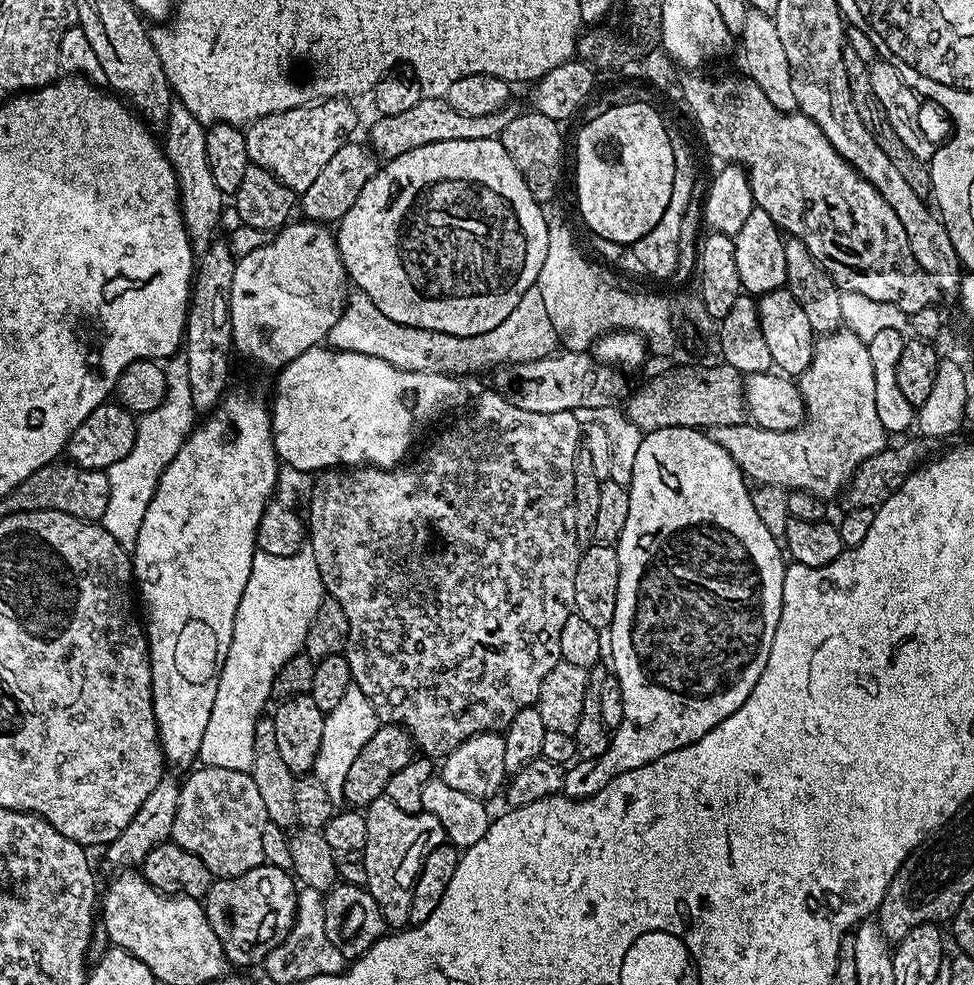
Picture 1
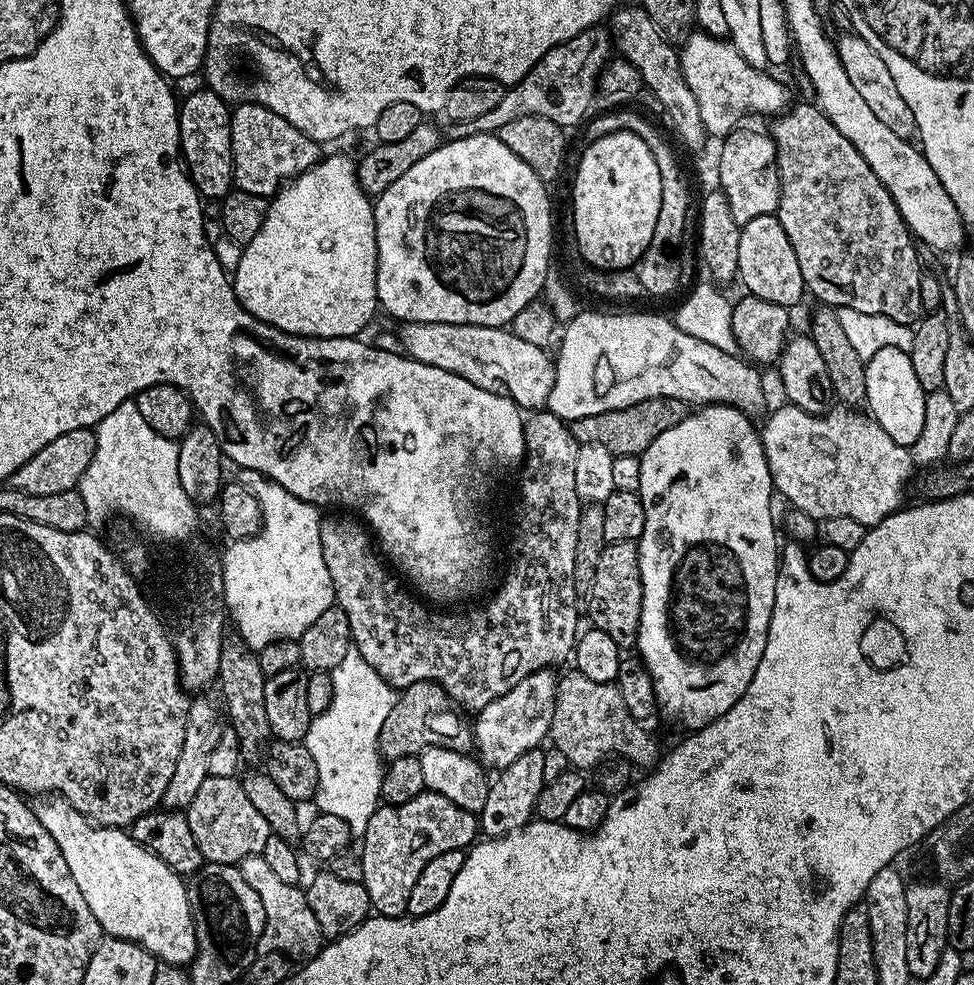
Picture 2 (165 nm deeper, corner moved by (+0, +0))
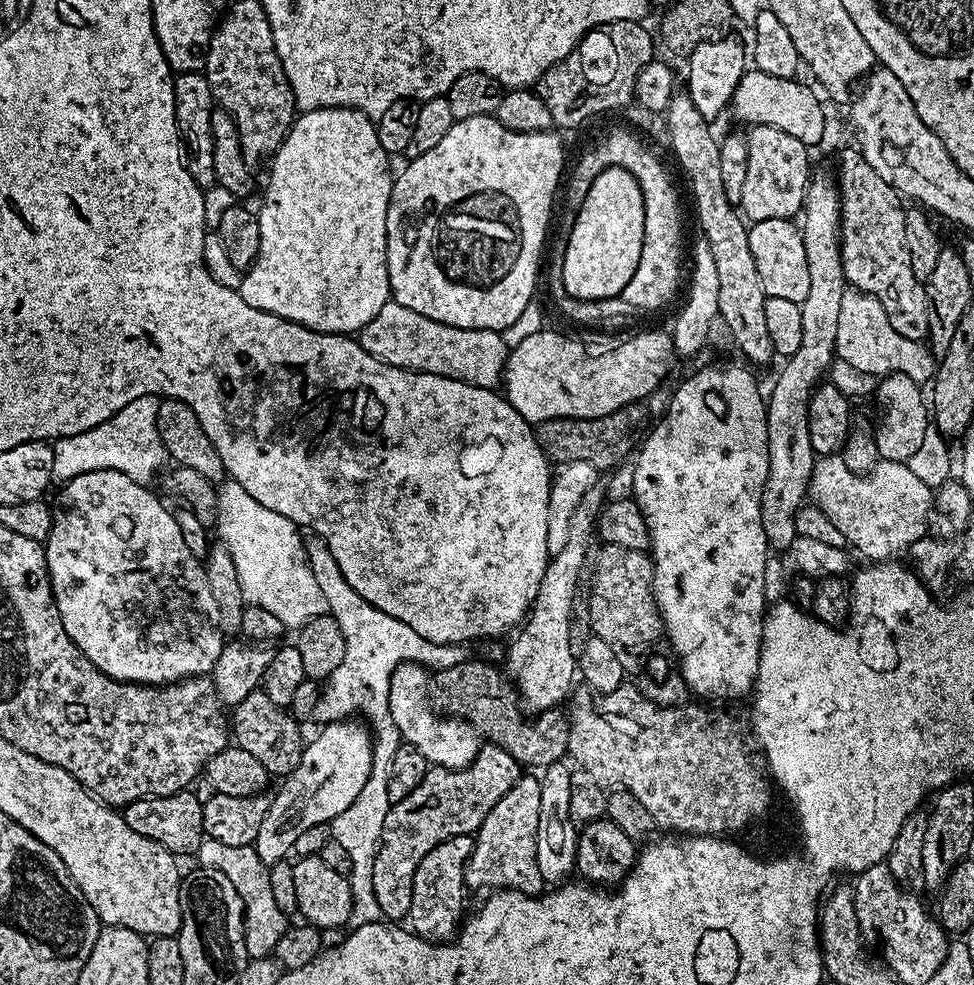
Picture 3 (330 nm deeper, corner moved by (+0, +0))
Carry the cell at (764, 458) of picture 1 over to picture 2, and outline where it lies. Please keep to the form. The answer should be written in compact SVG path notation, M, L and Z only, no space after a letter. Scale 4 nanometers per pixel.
M787 402L781 403L781 405L781 408L765 422L764 428L762 424L759 433L760 441L766 454L766 462L770 466L773 489L779 495L781 492L789 500L787 503L791 507L798 510L806 510L806 514L810 514L818 522L826 518L854 518L854 522L862 522L865 526L881 524L890 514L900 511L905 503L904 487L907 486L908 479L910 479L909 484L913 479L912 471L914 471L914 465L912 454L909 449L898 446L898 442L894 442L894 438L890 438L890 434L886 434L886 430L882 430L882 426L878 426L878 422L873 420L867 411L857 410L852 406L832 406L829 407L828 411L817 414L815 412L807 412Z

